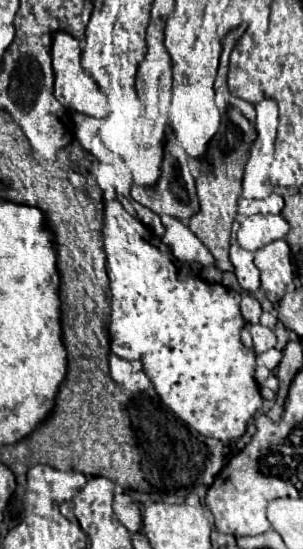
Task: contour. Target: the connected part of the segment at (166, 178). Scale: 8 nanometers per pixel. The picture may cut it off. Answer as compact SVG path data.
M169 134L167 142L165 142L163 172L161 172L159 180L153 186L133 186L131 198L135 202L139 202L141 206L153 210L155 214L167 214L167 216L175 216L179 220L187 220L191 214L195 214L199 210L199 200L197 200L195 184L191 180L191 170L189 170L189 156L185 154L185 150L181 148L181 144L177 142L177 138L173 134Z

